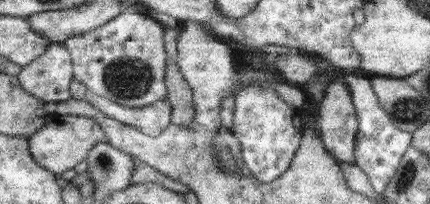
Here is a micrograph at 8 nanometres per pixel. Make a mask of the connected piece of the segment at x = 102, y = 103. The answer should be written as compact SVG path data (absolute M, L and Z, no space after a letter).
M87 93L85 98L93 107L97 107L111 119L135 127L151 137L157 137L172 123L171 105L166 97L146 107L124 107L111 99L92 93Z

